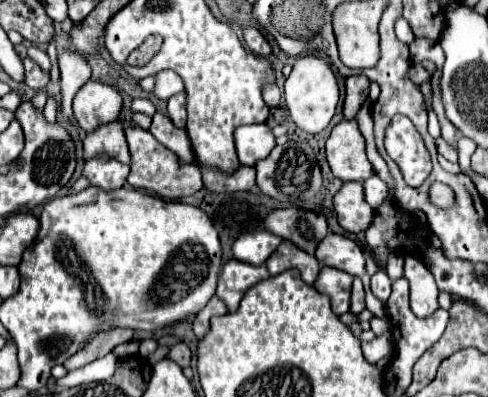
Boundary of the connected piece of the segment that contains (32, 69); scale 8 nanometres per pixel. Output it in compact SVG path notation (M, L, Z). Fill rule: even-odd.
M25 57L23 67L25 67L25 83L27 83L31 89L37 89L37 91L39 91L39 89L45 89L45 87L47 87L49 75L43 73L41 67L39 67L35 61L31 61L29 57Z

